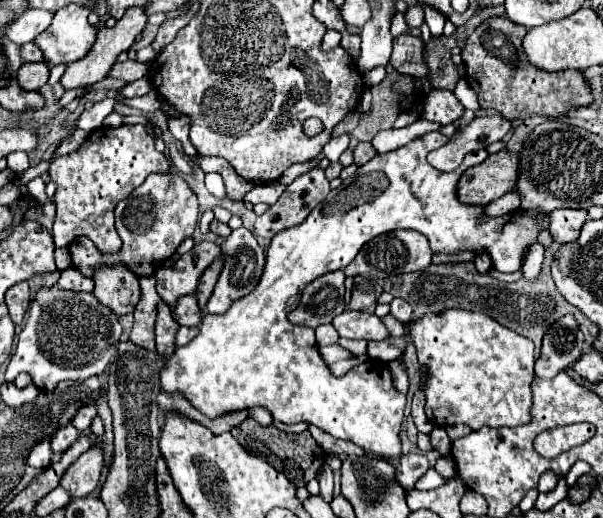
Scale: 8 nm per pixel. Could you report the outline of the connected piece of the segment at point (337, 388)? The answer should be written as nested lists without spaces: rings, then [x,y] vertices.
[[[436,130],[420,138],[414,138],[412,142],[408,142],[406,146],[394,152],[378,154],[368,164],[360,166],[354,176],[346,178],[342,186],[330,190],[330,194],[310,212],[310,216],[300,226],[288,228],[282,234],[278,232],[278,236],[274,236],[266,252],[264,274],[258,286],[250,292],[250,296],[236,300],[224,314],[206,314],[200,324],[200,334],[192,342],[184,346],[176,346],[172,356],[166,358],[164,368],[160,372],[162,392],[166,394],[180,392],[194,408],[198,408],[208,418],[216,418],[226,412],[264,406],[266,410],[272,412],[274,420],[278,422],[284,424],[308,422],[332,434],[334,438],[354,442],[374,458],[382,458],[386,462],[400,458],[402,454],[400,428],[404,418],[406,396],[394,388],[388,364],[382,364],[378,360],[374,362],[366,360],[352,368],[346,376],[336,378],[330,374],[328,366],[318,352],[314,330],[308,326],[296,326],[288,322],[286,314],[298,306],[302,290],[308,282],[316,280],[326,272],[346,268],[368,240],[396,228],[410,228],[422,232],[428,238],[434,252],[452,254],[458,250],[472,250],[472,252],[488,250],[492,256],[492,266],[498,272],[520,270],[522,256],[526,254],[526,246],[534,244],[542,228],[548,228],[548,216],[544,216],[542,222],[536,222],[534,218],[518,210],[502,218],[486,218],[482,214],[484,212],[482,206],[462,204],[456,198],[456,182],[460,180],[466,168],[484,162],[488,152],[484,148],[470,152],[466,154],[458,170],[440,172],[426,162],[426,154],[440,146],[444,146],[444,134]]]

